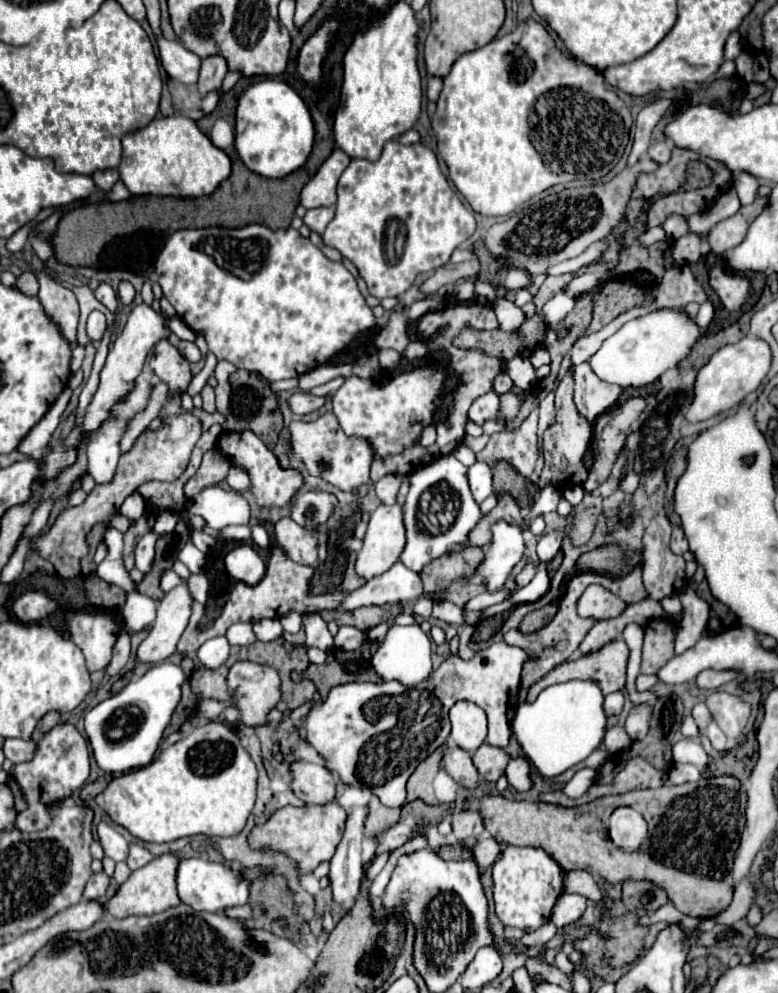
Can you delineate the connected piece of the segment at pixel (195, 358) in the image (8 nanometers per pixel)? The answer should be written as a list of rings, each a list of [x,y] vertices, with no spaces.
[[[178,341],[176,343],[178,345],[178,349],[180,349],[180,353],[190,361],[190,363],[198,363],[200,359],[202,359],[202,355],[200,355],[200,349],[194,345],[194,343],[190,343],[190,341]]]

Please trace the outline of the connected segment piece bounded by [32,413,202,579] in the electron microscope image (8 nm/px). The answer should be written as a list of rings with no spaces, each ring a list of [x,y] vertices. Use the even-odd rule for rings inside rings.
[[[180,413],[180,415],[172,415],[166,419],[166,423],[162,425],[162,429],[158,431],[150,431],[146,429],[132,445],[130,451],[120,455],[118,467],[116,467],[116,475],[110,483],[104,485],[96,485],[86,501],[78,507],[68,507],[64,509],[54,523],[50,525],[50,529],[46,529],[38,539],[32,539],[32,547],[38,549],[38,555],[46,561],[50,561],[54,565],[56,571],[62,571],[64,579],[76,577],[80,559],[88,553],[88,543],[86,543],[86,533],[92,529],[94,523],[98,521],[108,521],[108,517],[112,513],[118,513],[118,507],[122,505],[122,501],[132,495],[136,491],[136,487],[140,487],[146,481],[158,479],[158,481],[174,481],[182,475],[184,467],[188,465],[190,453],[196,445],[196,441],[200,439],[202,433],[202,423],[198,417],[194,417],[192,413]]]

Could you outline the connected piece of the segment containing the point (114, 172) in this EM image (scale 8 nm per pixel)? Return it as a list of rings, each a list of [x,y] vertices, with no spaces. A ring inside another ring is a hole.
[[[104,169],[104,171],[96,171],[92,179],[98,185],[98,189],[112,189],[112,185],[120,179],[120,175],[118,169]]]

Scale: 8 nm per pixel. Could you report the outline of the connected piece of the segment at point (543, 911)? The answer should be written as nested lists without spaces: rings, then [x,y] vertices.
[[[504,847],[498,861],[492,867],[492,897],[494,911],[500,923],[510,929],[518,927],[526,933],[534,933],[550,921],[552,907],[564,891],[562,867],[540,847]]]

